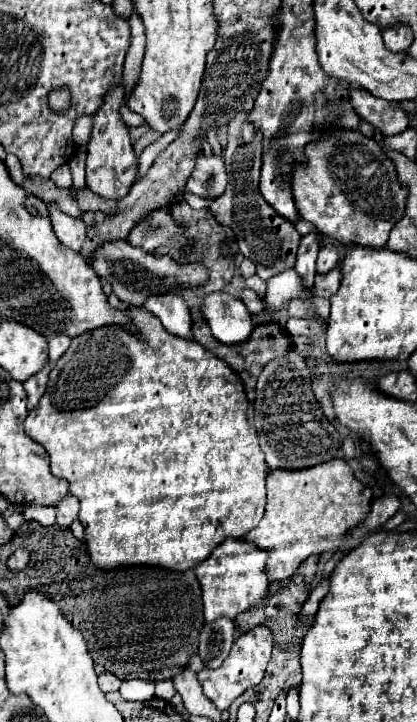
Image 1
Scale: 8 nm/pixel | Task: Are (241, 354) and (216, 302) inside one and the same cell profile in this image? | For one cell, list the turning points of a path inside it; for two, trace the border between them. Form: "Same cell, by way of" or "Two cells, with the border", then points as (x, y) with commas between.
Two cells, with the border (211, 331), (212, 336), (217, 341), (219, 341), (220, 344), (236, 345), (245, 342), (252, 335), (254, 327)

